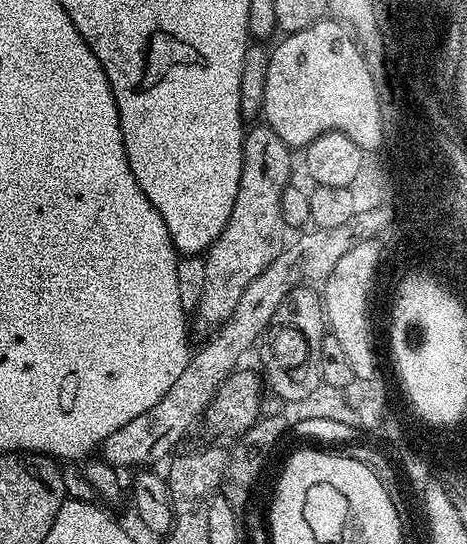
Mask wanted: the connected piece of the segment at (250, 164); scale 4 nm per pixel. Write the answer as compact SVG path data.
M260 124L246 131L243 139L241 180L231 218L225 224L221 236L217 236L217 240L205 252L205 292L201 292L197 315L199 314L199 322L207 332L214 331L227 321L233 308L237 308L237 300L241 300L241 292L245 292L245 288L249 288L249 284L253 284L253 280L257 280L257 276L261 276L261 272L265 272L265 268L269 268L269 264L273 264L273 260L277 260L277 256L285 248L281 196L292 181L291 154L292 147L285 145L281 136L277 136L277 132L273 132L270 126Z

